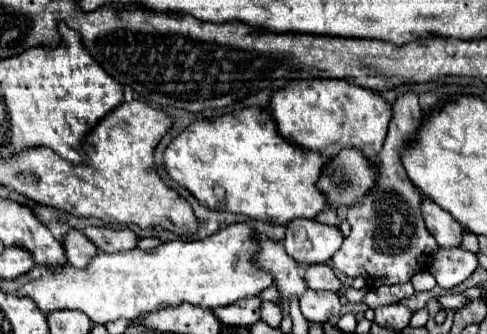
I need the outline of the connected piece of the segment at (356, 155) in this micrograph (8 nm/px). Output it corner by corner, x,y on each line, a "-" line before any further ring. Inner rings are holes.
344,148
338,156
328,160
318,188
326,194
330,208
358,204
374,186
374,166
356,148

